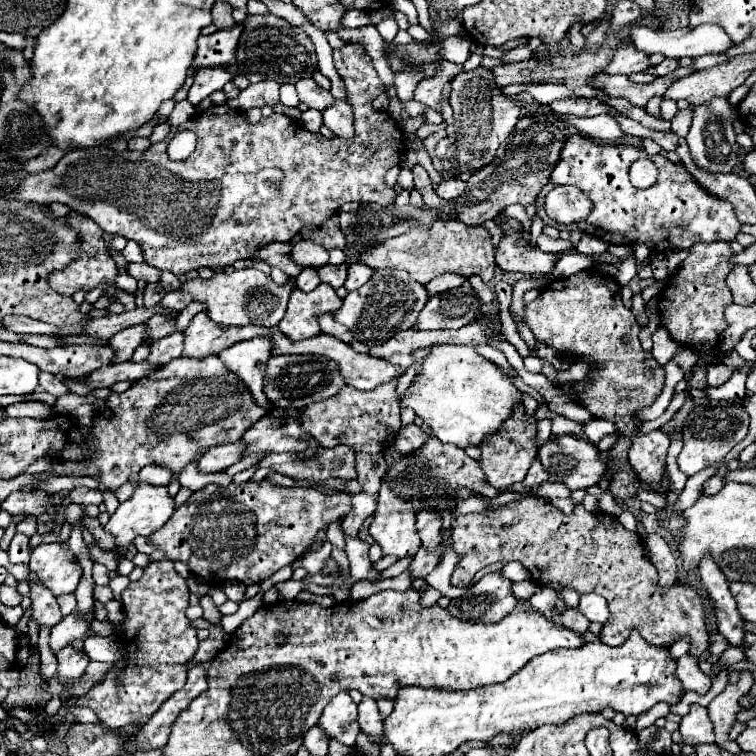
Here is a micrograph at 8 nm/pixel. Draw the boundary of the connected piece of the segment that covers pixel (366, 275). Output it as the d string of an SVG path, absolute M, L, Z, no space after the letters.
M361 262L351 264L351 266L349 266L349 276L347 276L345 288L347 288L347 290L357 290L357 288L361 288L361 286L371 278L371 274L373 274L373 270L371 270L369 266L365 266L365 264L361 264Z

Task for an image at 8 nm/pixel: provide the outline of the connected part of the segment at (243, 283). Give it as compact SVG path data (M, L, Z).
M257 268L219 272L211 278L193 278L181 284L181 292L191 294L195 302L205 304L207 316L215 324L225 326L247 326L247 324L271 326L271 328L277 326L285 314L291 290L293 290L291 282L285 286L277 286L269 274L263 274Z

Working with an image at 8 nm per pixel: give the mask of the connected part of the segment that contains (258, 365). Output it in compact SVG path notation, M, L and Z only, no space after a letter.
M253 338L225 348L223 352L219 352L219 358L249 388L255 404L267 408L269 414L273 414L275 408L263 394L263 370L265 362L271 356L269 350L271 350L269 338Z

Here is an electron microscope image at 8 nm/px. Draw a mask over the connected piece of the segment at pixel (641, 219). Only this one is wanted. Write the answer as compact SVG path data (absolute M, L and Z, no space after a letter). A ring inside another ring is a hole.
M581 134L569 136L557 166L551 172L549 190L555 184L575 184L593 202L593 216L589 216L589 220L561 230L583 228L587 234L609 244L645 244L651 252L669 252L687 250L697 242L731 242L741 230L733 206L701 188L699 182L685 172L683 164L671 164L659 154L649 156L643 148L629 144L599 144ZM637 158L651 158L659 168L657 184L647 190L639 190L629 182L629 166Z

